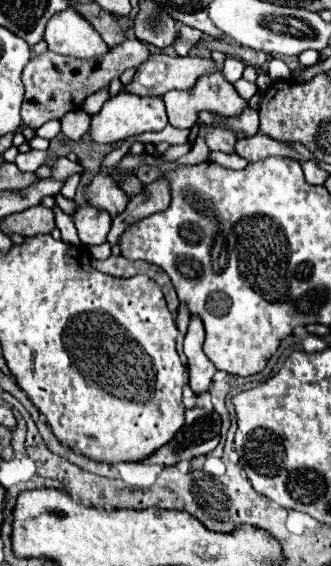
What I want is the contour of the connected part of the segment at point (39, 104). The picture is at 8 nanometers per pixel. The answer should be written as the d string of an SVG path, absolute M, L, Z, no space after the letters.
M128 37L124 43L112 47L104 57L92 57L92 59L76 59L76 57L64 57L54 51L44 51L38 57L32 57L22 73L22 83L26 87L26 97L22 103L22 125L30 129L42 127L50 119L62 119L68 111L80 109L82 101L108 87L114 77L120 77L126 69L138 67L148 59L148 49L142 41L136 37Z

